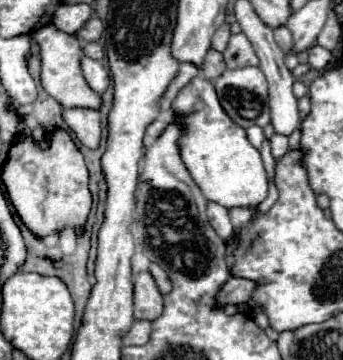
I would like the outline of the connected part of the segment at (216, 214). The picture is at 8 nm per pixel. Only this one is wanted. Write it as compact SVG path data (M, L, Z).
M210 202L208 204L208 218L210 218L212 228L216 230L216 234L222 240L228 240L234 234L234 226L232 226L230 216L228 216L228 210L224 206L218 206L218 204Z

